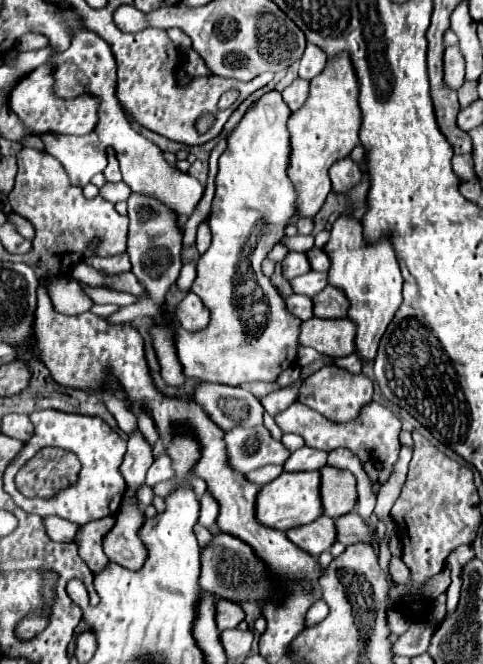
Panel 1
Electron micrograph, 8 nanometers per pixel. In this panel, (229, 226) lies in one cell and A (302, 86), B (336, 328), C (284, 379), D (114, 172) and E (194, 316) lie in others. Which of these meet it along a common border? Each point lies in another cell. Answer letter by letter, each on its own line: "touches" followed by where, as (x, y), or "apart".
A: touches (285, 102)
B: touches (299, 332)
C: touches (284, 370)
D: apart
E: touches (204, 306)

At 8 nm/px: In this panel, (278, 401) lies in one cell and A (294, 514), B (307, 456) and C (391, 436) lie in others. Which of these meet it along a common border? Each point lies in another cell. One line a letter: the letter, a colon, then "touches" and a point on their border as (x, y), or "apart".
A: apart
B: apart
C: touches (284, 409)

